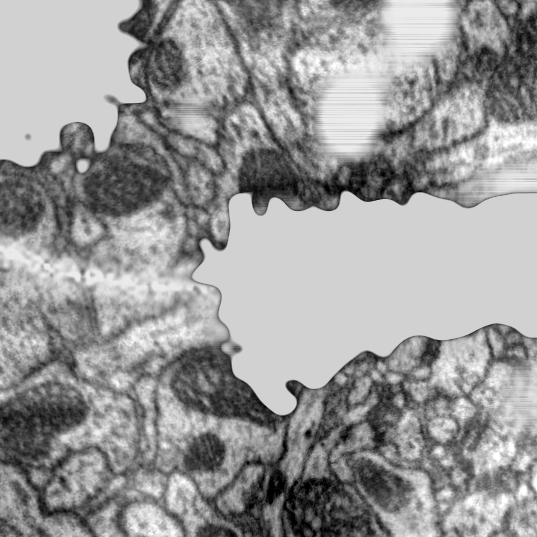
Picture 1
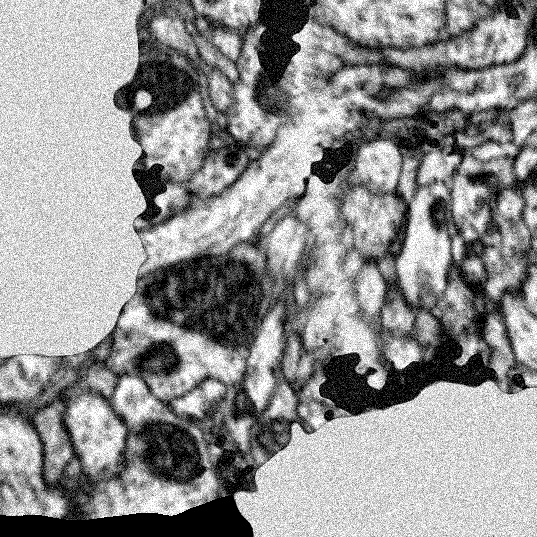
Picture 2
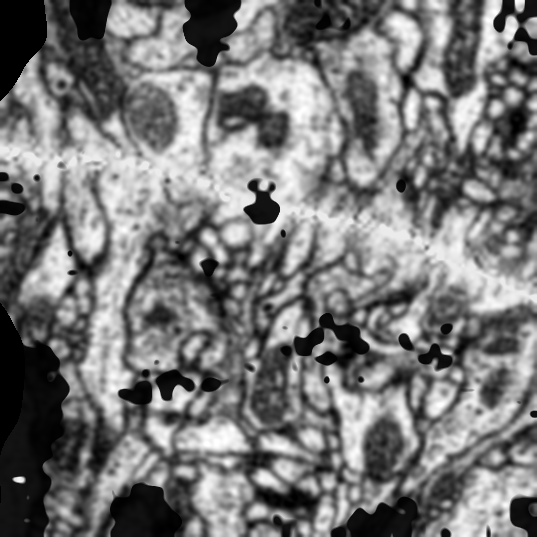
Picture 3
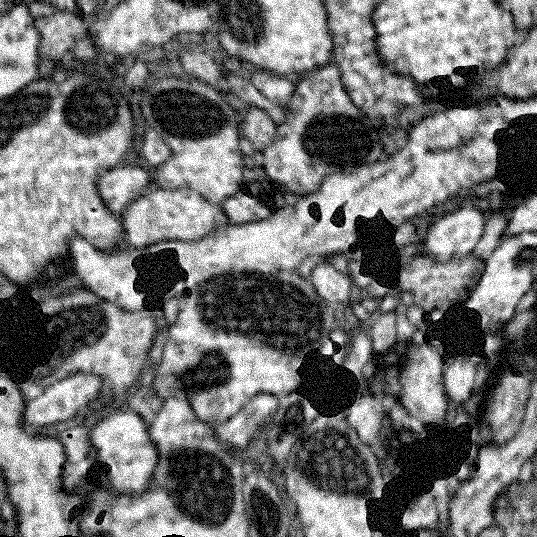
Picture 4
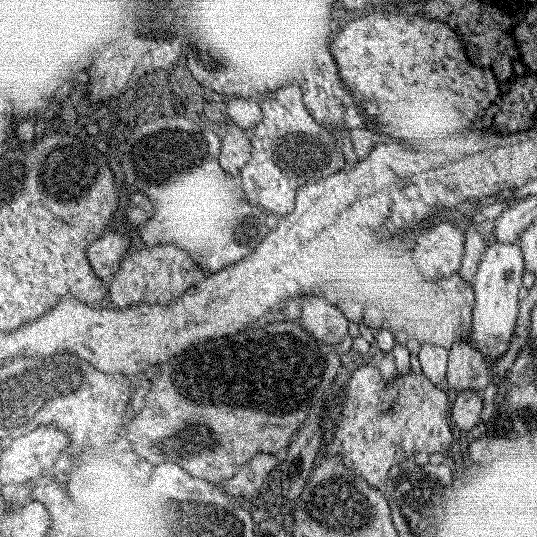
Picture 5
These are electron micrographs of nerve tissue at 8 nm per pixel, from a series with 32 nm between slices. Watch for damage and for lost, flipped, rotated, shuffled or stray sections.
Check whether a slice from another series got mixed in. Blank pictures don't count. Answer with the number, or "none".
3

